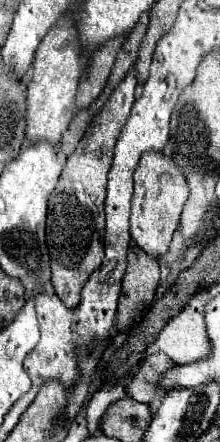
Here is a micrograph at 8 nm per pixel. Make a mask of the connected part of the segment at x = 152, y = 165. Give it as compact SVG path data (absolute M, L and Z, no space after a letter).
M144 152L134 172L130 234L146 254L162 256L168 252L172 234L180 224L180 214L186 200L188 200L188 184L182 168L164 152Z

